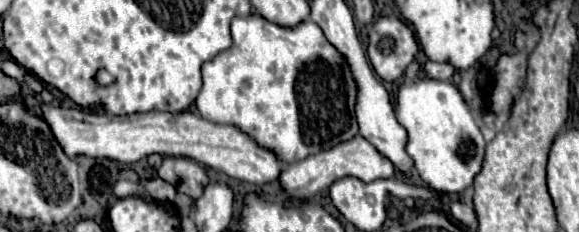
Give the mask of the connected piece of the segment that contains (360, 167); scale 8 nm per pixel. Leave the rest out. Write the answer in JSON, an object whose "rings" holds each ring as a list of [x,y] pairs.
{"rings":[[[355,136],[349,142],[341,142],[329,150],[311,154],[301,162],[283,166],[283,170],[279,174],[279,186],[281,186],[283,194],[287,196],[285,204],[289,204],[291,200],[307,200],[307,198],[315,196],[317,192],[329,188],[335,180],[339,180],[343,176],[355,176],[363,182],[371,182],[377,178],[393,178],[395,168],[387,158],[381,158],[381,154],[377,154],[377,150],[369,142],[365,142],[365,138]]]}

